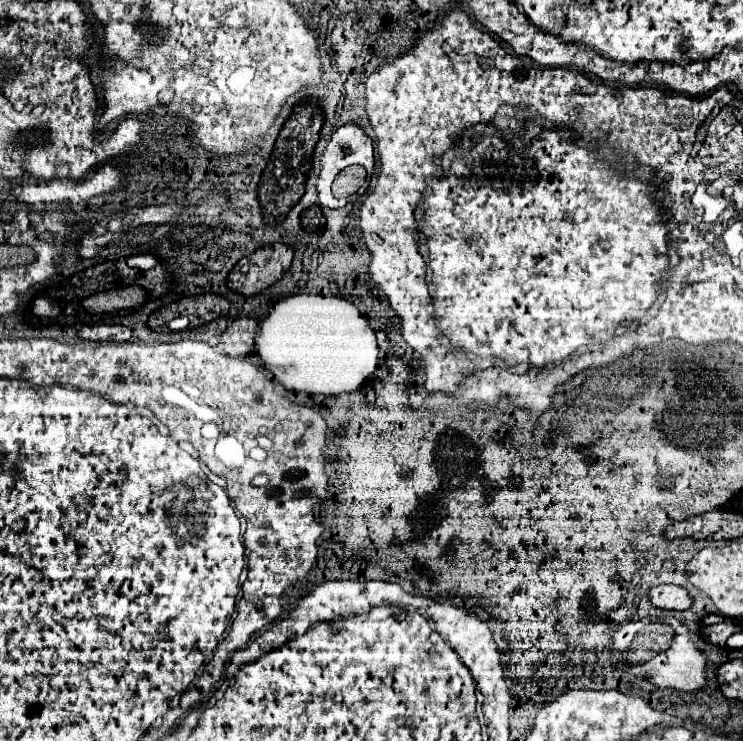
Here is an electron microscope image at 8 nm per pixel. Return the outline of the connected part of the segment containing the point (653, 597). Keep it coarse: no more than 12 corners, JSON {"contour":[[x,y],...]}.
{"contour":[[674,584],[650,588],[660,610],[688,610],[688,592]]}

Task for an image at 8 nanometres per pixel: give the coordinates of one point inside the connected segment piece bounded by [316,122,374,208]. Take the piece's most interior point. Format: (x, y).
(349, 145)

